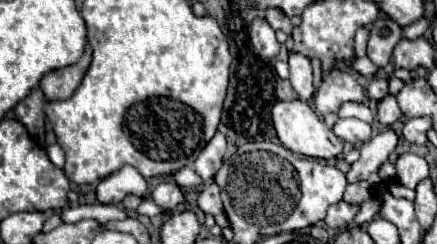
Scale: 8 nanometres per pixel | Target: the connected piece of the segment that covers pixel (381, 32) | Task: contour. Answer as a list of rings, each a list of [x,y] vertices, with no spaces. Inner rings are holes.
[[[379,18],[371,24],[371,36],[367,44],[367,56],[377,66],[387,66],[391,62],[391,52],[401,40],[401,26],[391,18]]]

